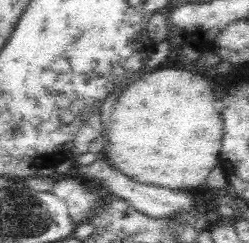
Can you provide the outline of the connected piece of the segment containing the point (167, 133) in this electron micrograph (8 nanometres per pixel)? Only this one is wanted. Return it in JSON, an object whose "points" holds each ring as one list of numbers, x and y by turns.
{"points":[[153,69,144,75,137,76,137,81,130,81,126,84,127,89,117,97,117,103,111,103,115,107,108,107,106,111,106,130,103,140,106,142,106,148,102,154,114,167,115,170,123,175,133,179,133,182,150,184,156,187,171,187,171,189,187,189,187,187,199,187,205,185,205,179,209,173,219,165,221,153,221,139,223,139,223,118,222,111,218,106,216,93,211,87,209,81,205,81,199,75,193,75,183,69]]}

